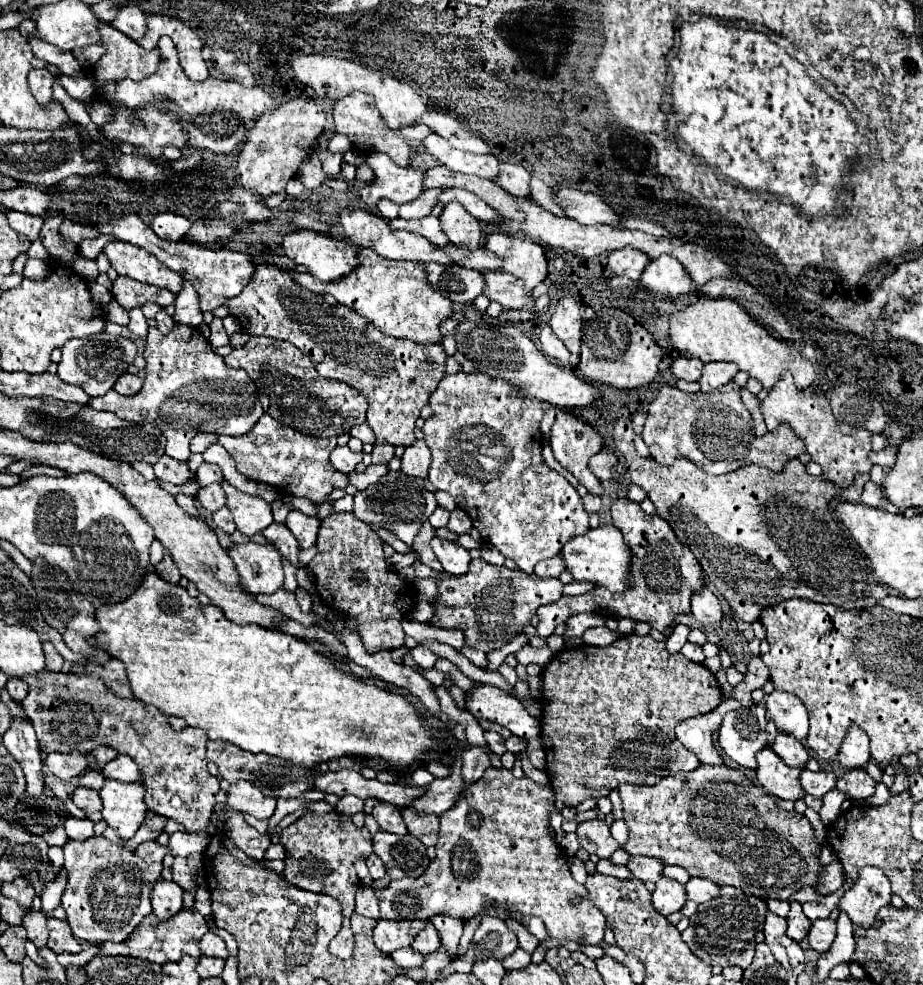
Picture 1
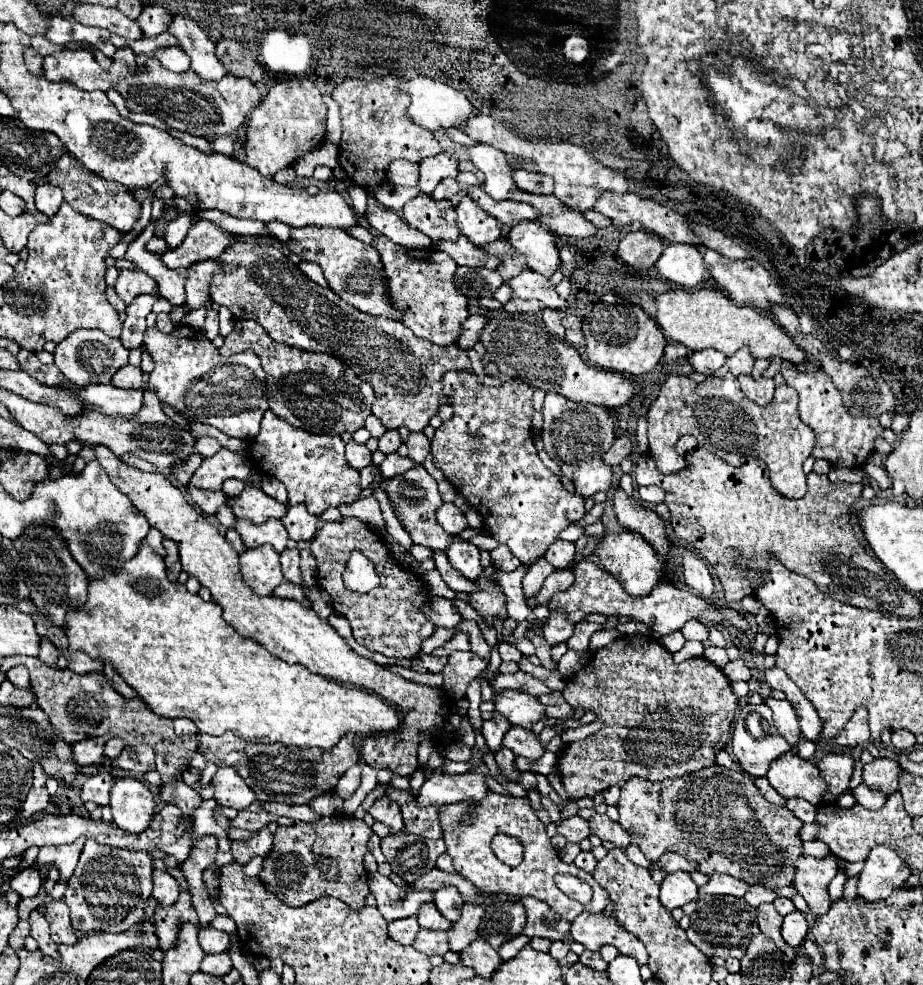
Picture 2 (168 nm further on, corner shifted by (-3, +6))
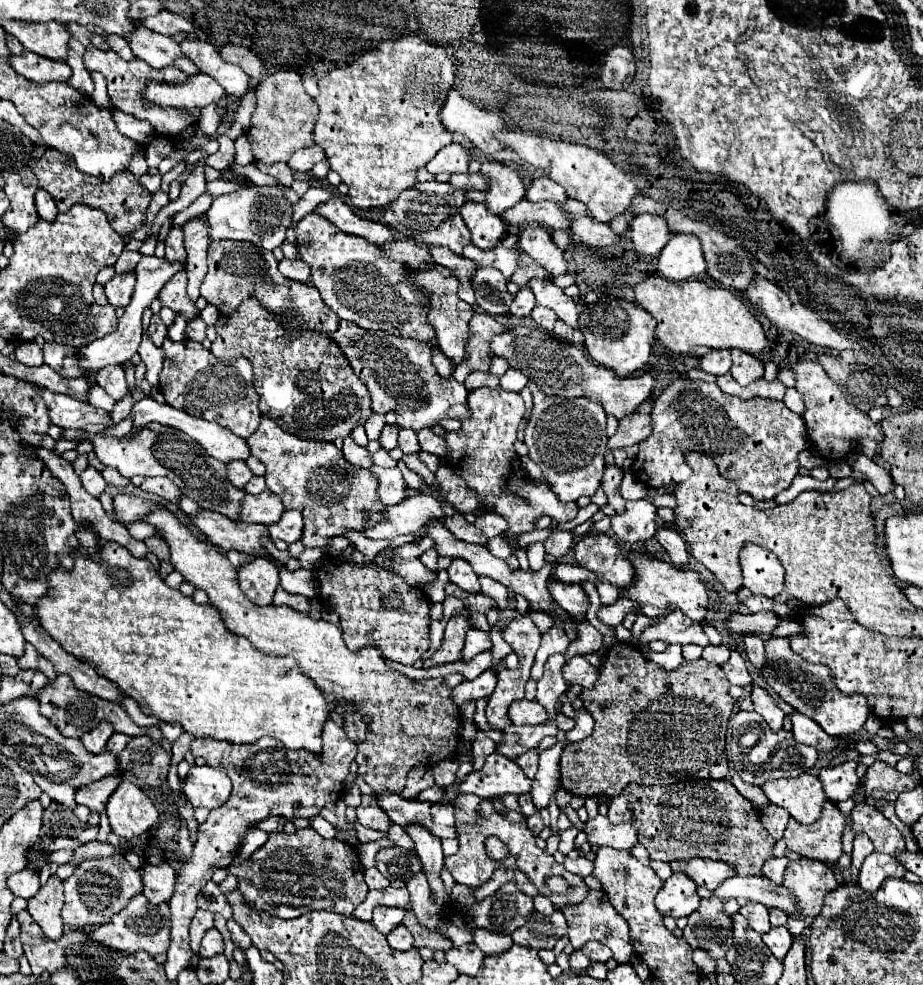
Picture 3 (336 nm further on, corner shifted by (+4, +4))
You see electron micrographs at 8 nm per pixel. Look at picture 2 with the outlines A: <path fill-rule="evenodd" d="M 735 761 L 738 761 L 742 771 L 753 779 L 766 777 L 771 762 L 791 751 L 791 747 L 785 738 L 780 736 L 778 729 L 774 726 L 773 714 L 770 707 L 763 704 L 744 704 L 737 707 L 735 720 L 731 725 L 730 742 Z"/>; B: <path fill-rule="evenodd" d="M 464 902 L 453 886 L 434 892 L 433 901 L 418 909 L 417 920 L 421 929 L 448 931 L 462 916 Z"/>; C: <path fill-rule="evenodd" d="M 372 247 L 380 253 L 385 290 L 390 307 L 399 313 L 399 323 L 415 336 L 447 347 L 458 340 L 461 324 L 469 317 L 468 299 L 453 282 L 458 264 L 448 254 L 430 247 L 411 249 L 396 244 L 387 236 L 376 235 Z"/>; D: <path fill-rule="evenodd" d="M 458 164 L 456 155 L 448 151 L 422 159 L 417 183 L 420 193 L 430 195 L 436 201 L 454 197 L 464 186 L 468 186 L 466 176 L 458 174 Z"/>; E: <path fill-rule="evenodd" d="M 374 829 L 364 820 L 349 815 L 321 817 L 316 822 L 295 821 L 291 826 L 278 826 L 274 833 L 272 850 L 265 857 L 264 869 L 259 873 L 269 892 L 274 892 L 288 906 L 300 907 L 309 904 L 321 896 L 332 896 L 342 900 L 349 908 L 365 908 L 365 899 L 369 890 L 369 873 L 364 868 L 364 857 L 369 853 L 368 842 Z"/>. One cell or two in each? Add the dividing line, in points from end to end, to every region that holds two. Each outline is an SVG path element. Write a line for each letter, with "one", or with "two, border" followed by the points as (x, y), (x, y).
A: one
B: two, border (433, 901), (435, 907), (452, 922)
C: one
D: two, border (458, 174), (443, 178), (428, 194)
E: one

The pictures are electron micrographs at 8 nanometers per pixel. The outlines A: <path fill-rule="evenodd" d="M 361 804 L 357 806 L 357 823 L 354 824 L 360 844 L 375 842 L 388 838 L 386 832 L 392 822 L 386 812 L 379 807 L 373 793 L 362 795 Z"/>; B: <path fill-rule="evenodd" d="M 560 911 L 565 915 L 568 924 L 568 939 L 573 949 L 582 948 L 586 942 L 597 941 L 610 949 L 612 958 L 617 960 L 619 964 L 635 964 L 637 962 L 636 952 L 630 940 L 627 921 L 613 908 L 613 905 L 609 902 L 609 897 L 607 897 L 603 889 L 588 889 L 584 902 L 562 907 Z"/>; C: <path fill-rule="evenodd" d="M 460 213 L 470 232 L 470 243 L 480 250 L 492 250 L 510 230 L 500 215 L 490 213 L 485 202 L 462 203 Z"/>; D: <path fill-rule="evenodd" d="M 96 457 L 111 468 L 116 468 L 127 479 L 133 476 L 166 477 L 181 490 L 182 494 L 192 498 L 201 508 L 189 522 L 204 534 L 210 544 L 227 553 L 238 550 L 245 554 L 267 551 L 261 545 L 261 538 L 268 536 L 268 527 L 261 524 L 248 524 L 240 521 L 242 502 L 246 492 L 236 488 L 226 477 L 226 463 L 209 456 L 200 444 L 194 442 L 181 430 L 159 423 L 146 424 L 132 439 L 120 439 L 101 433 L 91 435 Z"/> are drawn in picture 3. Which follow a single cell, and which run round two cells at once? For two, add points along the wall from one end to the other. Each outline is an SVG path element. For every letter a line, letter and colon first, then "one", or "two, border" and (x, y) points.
A: two, border (357, 823), (371, 828), (385, 832)
B: one
C: one
D: two, border (201, 509), (211, 509), (233, 521), (239, 521)

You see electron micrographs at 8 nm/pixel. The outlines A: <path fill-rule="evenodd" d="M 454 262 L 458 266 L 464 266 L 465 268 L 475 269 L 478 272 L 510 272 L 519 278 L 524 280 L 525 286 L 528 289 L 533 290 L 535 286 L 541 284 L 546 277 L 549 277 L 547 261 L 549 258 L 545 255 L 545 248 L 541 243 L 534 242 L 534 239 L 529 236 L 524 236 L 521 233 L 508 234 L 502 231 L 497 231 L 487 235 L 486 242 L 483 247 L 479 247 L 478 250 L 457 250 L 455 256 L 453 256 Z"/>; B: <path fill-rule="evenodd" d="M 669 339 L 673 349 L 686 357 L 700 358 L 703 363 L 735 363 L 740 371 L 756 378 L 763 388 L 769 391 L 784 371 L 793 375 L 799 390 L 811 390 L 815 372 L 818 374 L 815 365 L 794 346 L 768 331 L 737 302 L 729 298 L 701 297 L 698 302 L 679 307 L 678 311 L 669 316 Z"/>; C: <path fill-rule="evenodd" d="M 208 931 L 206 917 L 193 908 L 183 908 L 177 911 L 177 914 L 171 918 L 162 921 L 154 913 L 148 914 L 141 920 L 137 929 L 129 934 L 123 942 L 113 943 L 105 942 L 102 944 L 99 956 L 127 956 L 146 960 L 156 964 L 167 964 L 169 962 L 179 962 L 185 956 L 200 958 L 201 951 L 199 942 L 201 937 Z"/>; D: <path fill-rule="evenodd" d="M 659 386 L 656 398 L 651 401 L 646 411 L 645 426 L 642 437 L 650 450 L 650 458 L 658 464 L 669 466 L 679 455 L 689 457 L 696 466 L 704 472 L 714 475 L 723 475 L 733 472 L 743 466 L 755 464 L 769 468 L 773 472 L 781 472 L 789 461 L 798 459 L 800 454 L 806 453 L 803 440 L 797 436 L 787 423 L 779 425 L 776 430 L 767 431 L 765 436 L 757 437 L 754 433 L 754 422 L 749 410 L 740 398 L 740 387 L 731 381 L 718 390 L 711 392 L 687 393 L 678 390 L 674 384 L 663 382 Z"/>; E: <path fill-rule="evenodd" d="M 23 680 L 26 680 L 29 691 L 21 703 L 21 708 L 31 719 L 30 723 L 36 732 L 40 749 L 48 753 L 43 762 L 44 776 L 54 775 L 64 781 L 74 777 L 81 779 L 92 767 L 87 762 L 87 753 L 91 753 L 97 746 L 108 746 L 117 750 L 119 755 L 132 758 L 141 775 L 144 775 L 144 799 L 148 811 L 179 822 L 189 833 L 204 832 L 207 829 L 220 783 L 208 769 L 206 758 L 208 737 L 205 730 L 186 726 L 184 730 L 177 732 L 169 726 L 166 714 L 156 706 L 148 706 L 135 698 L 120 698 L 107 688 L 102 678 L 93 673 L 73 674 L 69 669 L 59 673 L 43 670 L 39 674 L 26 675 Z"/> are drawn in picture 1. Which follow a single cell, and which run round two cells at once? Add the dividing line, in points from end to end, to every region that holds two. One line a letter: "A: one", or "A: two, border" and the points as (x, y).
A: two, border (483, 246), (490, 249), (500, 259), (502, 268)
B: one
C: one
D: one
E: two, border (48, 753), (55, 751), (66, 753), (73, 749), (86, 753)

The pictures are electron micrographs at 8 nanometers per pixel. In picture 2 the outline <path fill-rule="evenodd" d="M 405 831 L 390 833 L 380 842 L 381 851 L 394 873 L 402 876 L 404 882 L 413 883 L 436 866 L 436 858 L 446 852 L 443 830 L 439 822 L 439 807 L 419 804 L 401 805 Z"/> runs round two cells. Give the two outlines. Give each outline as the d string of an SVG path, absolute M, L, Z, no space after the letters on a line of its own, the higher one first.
M404 804L401 805L401 816L405 833L417 834L432 840L443 838L443 830L439 822L439 807L436 805Z
M390 833L380 842L381 851L394 873L413 883L436 866L436 858L446 852L445 840L422 838L417 834Z

